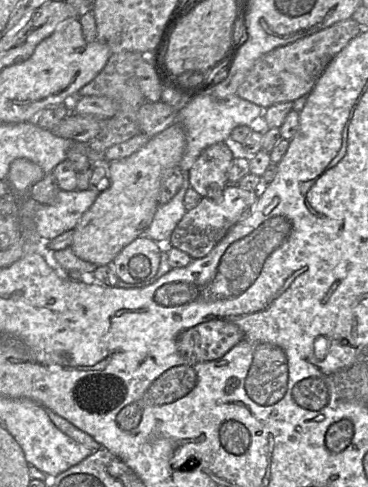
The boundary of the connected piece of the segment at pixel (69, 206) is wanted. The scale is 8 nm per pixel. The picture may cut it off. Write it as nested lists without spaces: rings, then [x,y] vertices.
[[[74,190],[58,193],[52,205],[42,205],[36,213],[38,234],[50,241],[64,232],[76,227],[82,215],[97,199],[97,194],[91,190]]]

